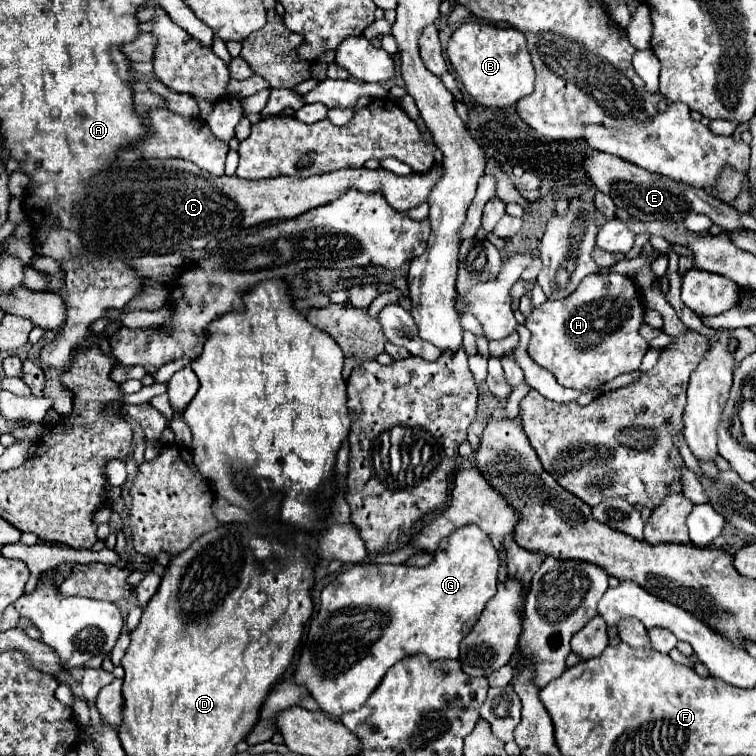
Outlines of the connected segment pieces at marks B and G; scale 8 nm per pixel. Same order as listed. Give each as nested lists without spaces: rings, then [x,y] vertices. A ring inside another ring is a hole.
[[[466,21],[450,37],[446,53],[448,53],[448,59],[450,59],[452,67],[454,67],[454,71],[460,77],[462,85],[466,87],[466,91],[474,97],[476,103],[480,103],[484,107],[510,107],[518,99],[522,99],[522,97],[526,97],[528,93],[534,91],[534,67],[530,63],[526,37],[518,29],[494,27],[494,25],[480,23],[480,21]]]
[[[464,525],[458,527],[456,531],[452,531],[452,535],[446,537],[446,549],[444,549],[444,541],[440,543],[440,547],[434,553],[434,561],[428,567],[408,567],[408,565],[374,565],[374,563],[356,563],[352,567],[348,567],[346,571],[342,571],[332,583],[328,583],[322,591],[322,605],[318,615],[312,619],[310,629],[308,629],[308,641],[302,649],[302,655],[298,659],[296,665],[296,673],[294,673],[294,681],[298,685],[304,685],[310,695],[316,699],[316,703],[320,705],[322,711],[342,717],[348,711],[356,711],[362,707],[362,703],[372,695],[372,691],[378,687],[378,683],[382,681],[384,673],[400,659],[404,657],[412,657],[418,653],[424,653],[428,659],[436,661],[436,659],[458,659],[458,647],[460,641],[470,633],[470,629],[474,627],[474,623],[478,621],[484,605],[496,595],[496,581],[498,581],[498,555],[496,549],[492,547],[488,535],[476,527],[476,525]]]

